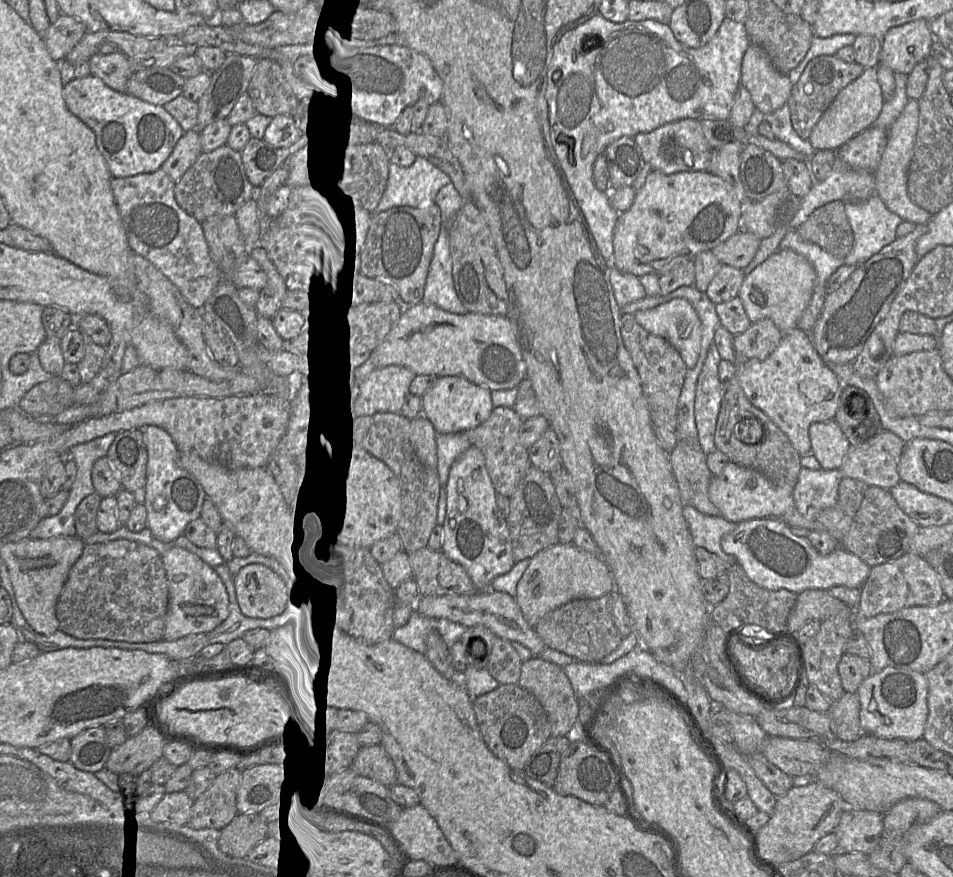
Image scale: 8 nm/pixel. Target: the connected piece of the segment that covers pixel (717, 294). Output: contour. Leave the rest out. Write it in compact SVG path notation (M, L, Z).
M721 265L705 293L714 304L727 302L738 297L745 277L743 270Z

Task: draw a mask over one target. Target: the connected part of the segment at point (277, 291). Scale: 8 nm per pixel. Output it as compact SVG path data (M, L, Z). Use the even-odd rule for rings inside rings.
M262 246L252 247L249 249L249 254L267 276L266 286L259 291L255 311L259 317L272 320L274 315L282 309L282 302L288 291L287 287Z

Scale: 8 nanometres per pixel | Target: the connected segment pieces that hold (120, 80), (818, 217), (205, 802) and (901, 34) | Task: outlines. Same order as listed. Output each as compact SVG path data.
M122 51L107 55L96 53L89 63L92 76L100 78L115 91L128 93L129 80L134 72L130 58Z
M843 201L829 202L813 211L807 220L802 223L797 232L800 237L809 243L816 244L835 257L846 258L853 246L853 232L845 212Z
M232 768L216 775L210 787L194 801L189 825L222 829L237 815L236 795L242 771Z
M915 20L892 27L882 38L879 64L889 67L894 73L908 75L916 64L930 57L934 39L928 20Z

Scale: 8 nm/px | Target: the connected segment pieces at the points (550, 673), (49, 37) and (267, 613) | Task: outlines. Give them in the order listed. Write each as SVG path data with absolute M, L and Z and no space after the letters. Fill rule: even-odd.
M541 658L523 662L518 685L534 695L547 713L551 736L567 736L578 720L579 704L563 668Z
M60 14L42 37L51 58L60 62L66 58L86 33L87 28L81 20Z
M250 564L233 576L241 613L249 618L269 619L276 616L283 602L283 583L268 567Z

